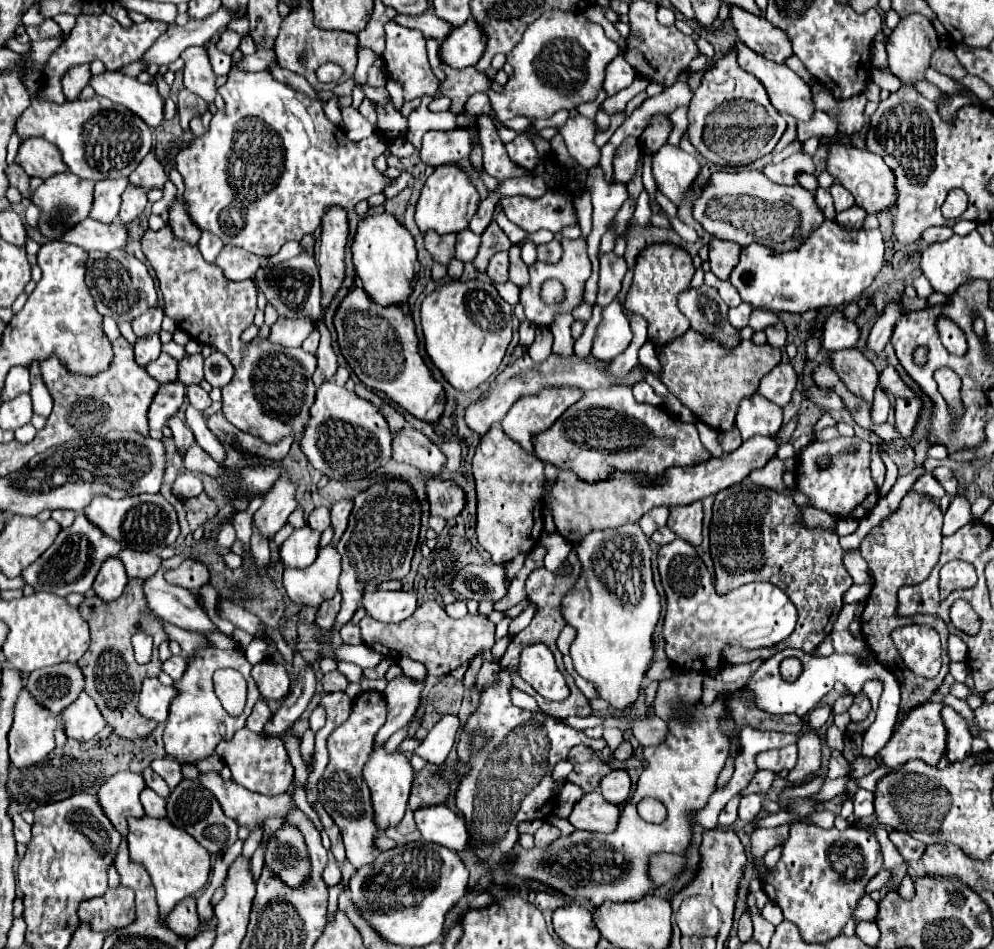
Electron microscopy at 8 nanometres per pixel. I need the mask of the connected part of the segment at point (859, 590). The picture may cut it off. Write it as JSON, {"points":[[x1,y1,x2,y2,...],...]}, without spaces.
{"points":[[869,582,869,584,861,584,861,586,855,586,855,584,853,584,853,586,847,590,847,594,843,596,843,602,845,602,845,604,855,602,855,600,857,600,857,602,863,602,863,600,869,596,869,590,871,590,871,588,873,588,871,582]]}

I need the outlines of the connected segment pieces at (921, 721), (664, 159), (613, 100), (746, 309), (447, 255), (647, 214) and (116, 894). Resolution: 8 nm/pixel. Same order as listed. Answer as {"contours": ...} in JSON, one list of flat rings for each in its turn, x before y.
{"contours":[[[925,702,921,706,911,708,901,722,897,722,891,740,885,744,885,748,877,754,883,762,883,766,887,768,897,768,907,760,913,758,921,758,927,764,937,764,939,758,945,752,945,740,947,740,947,732,943,730,943,722,939,722,939,714,941,714,943,704,941,702]],[[665,144,659,150,659,158,657,154,653,156,653,176,657,188,677,206,681,206,681,202,687,198,699,170,701,168,695,156,671,144]],[[635,78,635,82,633,82,629,88,625,88,625,90,621,90,621,92,617,92,615,96,611,96,611,98,607,98,607,100,603,100,603,102,601,102,601,110,605,110,605,114,607,114,607,116,623,114,623,112,625,112,627,102,629,102,629,100,633,100,639,92,643,92,643,90,647,88,647,84,649,84,649,82,643,82,641,78]],[[741,302,737,308,731,308,729,310,729,322,733,326,739,326,739,328,745,328,747,322,749,322,749,314,751,314,753,306,749,302]],[[427,232,425,248,427,248,427,252,431,252,433,262,449,266,449,262,455,258,455,234,439,236,435,232]],[[643,190,641,196,639,196,639,200,637,200,637,208,635,208,635,212,633,212,633,220,635,220,641,228,647,228,647,226,651,226,651,216,653,216,653,212,651,212,651,206,649,206,649,196,647,196,647,192]],[[119,886,117,890,107,890,107,894,83,902,79,906,77,910,79,924,89,924,97,932,127,926,135,918,133,900,135,894,131,894,131,890,127,888]]]}

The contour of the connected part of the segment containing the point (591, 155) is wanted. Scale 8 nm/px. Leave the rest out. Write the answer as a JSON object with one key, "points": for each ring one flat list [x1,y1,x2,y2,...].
{"points":[[585,116,569,118,567,124,561,128,561,136,565,138,569,154,585,168,593,168,599,162,599,148,593,144,595,124]]}

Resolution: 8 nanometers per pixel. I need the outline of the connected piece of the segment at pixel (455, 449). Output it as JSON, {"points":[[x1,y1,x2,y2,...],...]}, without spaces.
{"points":[[445,442,441,444,441,450,447,454,447,470,449,472,455,472,459,468,459,462,461,462,461,446,457,442]]}

